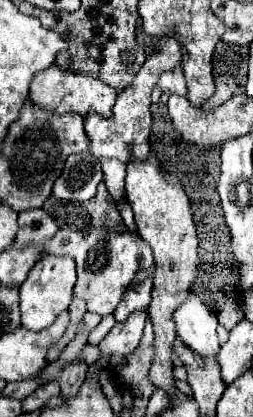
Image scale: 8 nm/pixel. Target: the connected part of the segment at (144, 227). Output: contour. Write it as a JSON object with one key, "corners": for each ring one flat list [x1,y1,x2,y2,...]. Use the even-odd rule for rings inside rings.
{"corners":[[151,153,147,161,133,159,127,163,127,179,125,179,125,197,135,213,137,233,151,245,155,257,155,271,153,271,153,293,151,303,147,307,147,315,153,323,155,339,153,339,153,363,149,371,149,379,155,387,165,391,175,391,173,385,173,363,171,363,171,345,175,339,175,323,173,311,183,303,191,283,195,281,197,273,197,233,191,213,189,197,181,183,169,183,167,173,161,169,159,159]]}

